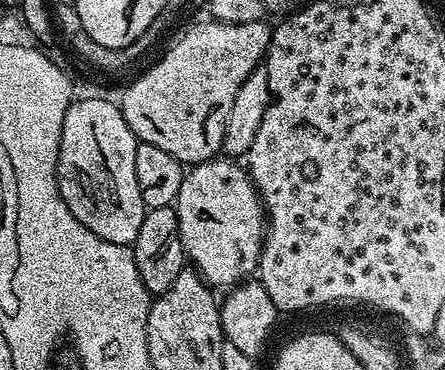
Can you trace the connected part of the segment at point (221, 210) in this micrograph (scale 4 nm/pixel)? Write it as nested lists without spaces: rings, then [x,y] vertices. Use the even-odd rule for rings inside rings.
[[[215,159],[193,166],[182,178],[176,208],[189,264],[207,282],[238,277],[257,262],[264,236],[262,198],[249,172],[237,160]]]

